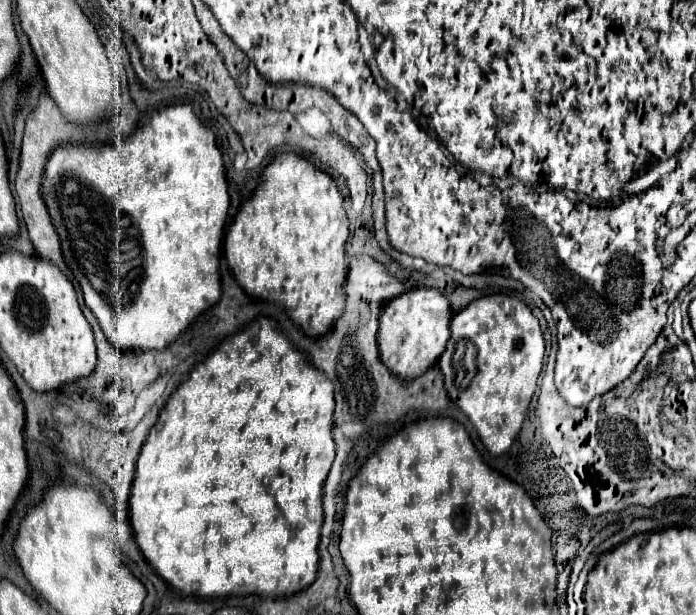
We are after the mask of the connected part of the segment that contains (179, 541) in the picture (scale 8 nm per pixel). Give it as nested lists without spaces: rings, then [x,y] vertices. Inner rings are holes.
[[[260,318],[252,322],[246,330],[228,336],[214,352],[198,364],[190,378],[178,386],[178,390],[170,396],[164,410],[160,412],[158,422],[150,430],[136,468],[136,478],[130,492],[128,512],[130,526],[134,530],[136,544],[152,566],[152,570],[176,588],[182,596],[194,598],[224,598],[224,596],[268,596],[268,598],[288,598],[308,588],[318,574],[318,542],[322,528],[322,486],[334,462],[334,438],[332,438],[332,416],[334,416],[334,386],[322,372],[318,372],[312,364],[306,364],[302,356],[290,346],[278,332],[278,324],[270,318]]]

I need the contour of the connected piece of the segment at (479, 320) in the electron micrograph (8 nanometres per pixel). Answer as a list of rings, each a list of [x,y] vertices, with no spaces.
[[[492,294],[492,296],[474,300],[468,308],[458,312],[450,322],[450,332],[452,336],[438,362],[444,374],[446,390],[450,398],[470,418],[470,422],[476,426],[480,440],[488,448],[488,452],[494,456],[500,456],[510,450],[514,438],[518,436],[522,422],[526,418],[530,400],[534,396],[538,376],[542,372],[546,346],[544,346],[540,322],[522,300],[504,296],[504,294]]]

